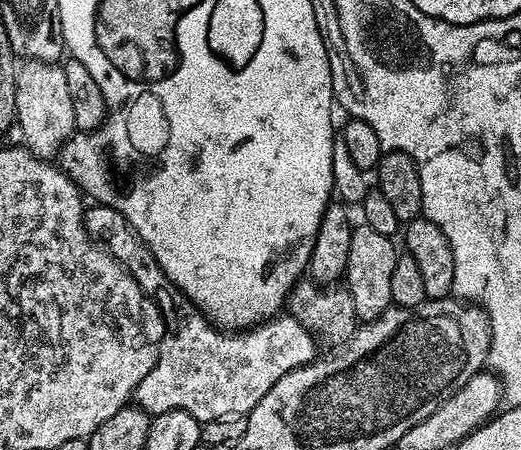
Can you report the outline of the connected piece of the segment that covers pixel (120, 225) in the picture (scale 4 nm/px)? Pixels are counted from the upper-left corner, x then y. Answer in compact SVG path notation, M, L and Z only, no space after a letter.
M101 205L87 206L85 213L88 233L105 245L112 253L112 257L116 257L116 261L120 261L120 265L124 265L124 269L132 273L142 292L149 295L160 310L168 313L168 330L158 347L156 365L152 365L152 373L148 373L144 381L140 381L136 392L137 406L147 411L151 417L169 411L183 411L192 413L192 417L196 417L198 422L203 424L216 421L216 417L247 416L262 400L264 393L268 393L272 385L276 385L276 381L284 377L284 373L303 367L315 359L315 336L311 335L308 329L304 329L304 325L300 325L300 321L296 321L289 313L279 314L273 319L267 319L265 323L259 323L258 326L244 331L231 333L215 327L185 293L176 289L176 285L167 277L164 269L160 269L160 261L152 257L152 249L148 249L146 242L132 229L132 225L128 225L128 221L121 213Z

